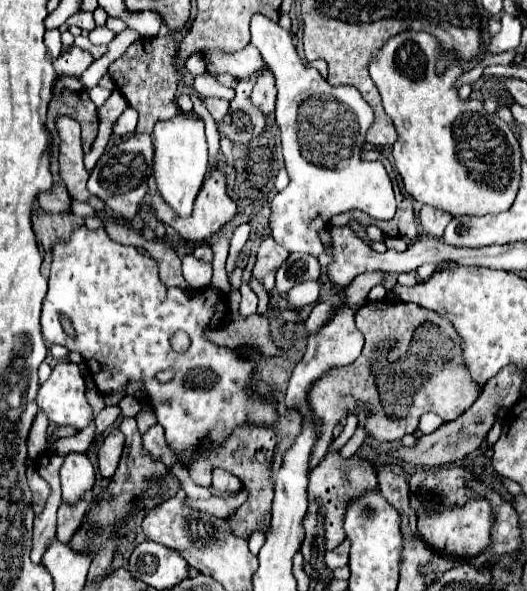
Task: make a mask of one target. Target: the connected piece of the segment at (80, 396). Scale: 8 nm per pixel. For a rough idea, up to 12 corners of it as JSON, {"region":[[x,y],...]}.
{"region":[[73,362],[39,388],[39,408],[57,426],[85,428],[91,406]]}

